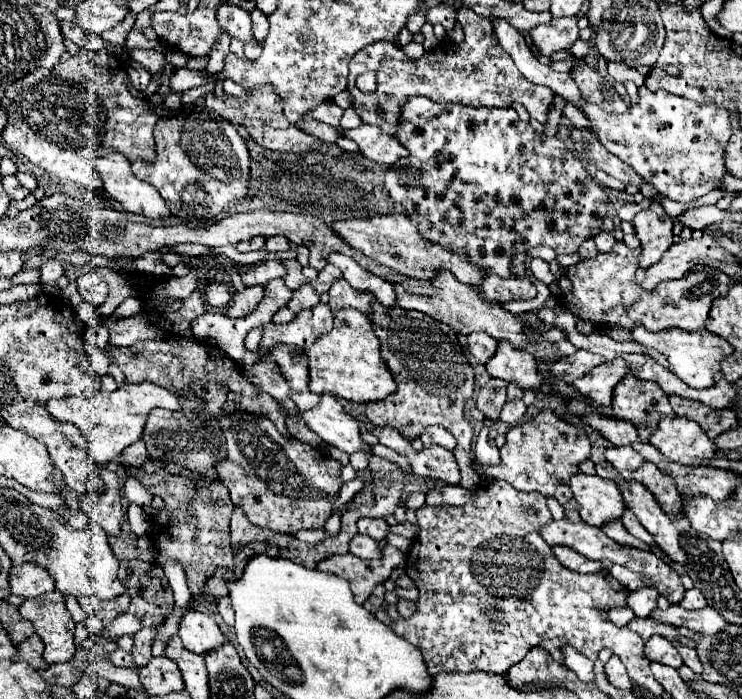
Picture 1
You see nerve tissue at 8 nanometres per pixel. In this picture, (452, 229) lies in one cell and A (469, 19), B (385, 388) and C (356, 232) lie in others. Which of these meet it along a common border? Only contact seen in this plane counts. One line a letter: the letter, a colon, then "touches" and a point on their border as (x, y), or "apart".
A: touches (443, 102)
B: apart
C: touches (442, 244)

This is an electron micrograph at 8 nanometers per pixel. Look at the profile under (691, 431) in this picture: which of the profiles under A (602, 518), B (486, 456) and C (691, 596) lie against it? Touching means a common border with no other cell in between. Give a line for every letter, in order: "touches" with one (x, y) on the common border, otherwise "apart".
A: apart
B: apart
C: apart

